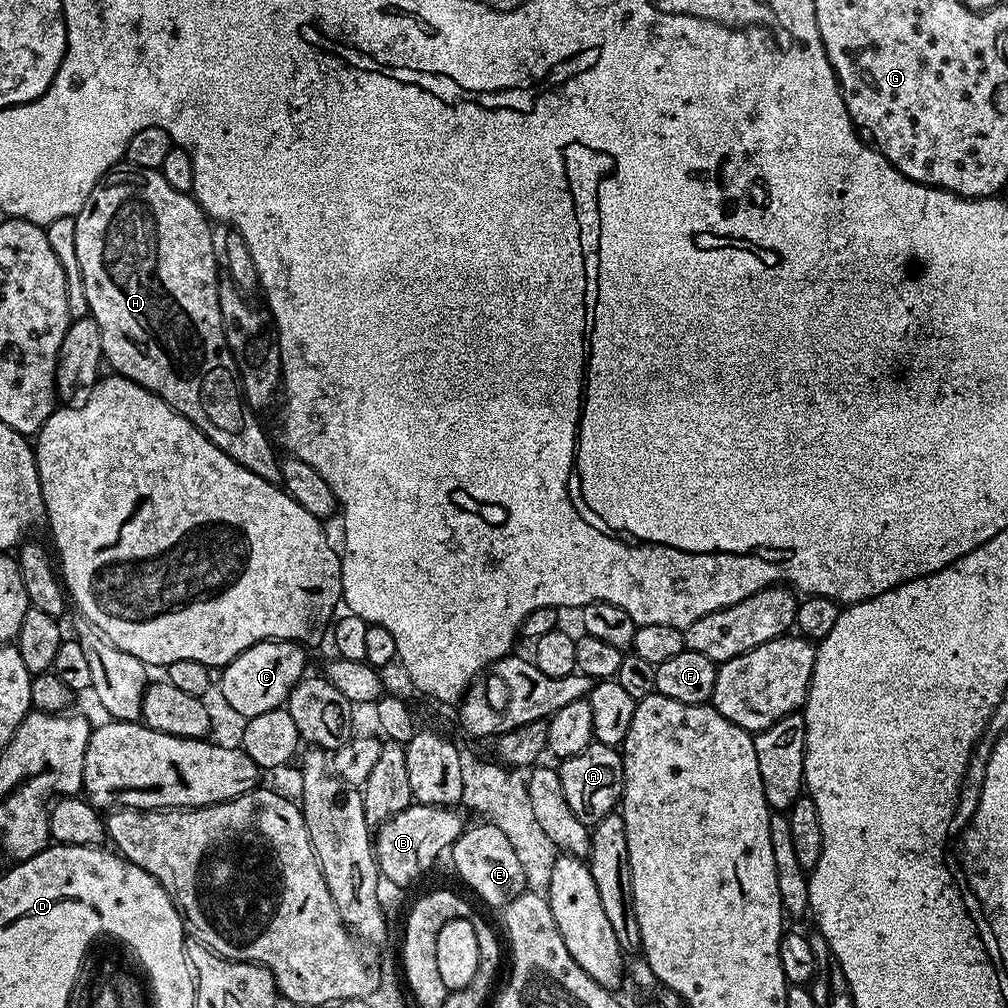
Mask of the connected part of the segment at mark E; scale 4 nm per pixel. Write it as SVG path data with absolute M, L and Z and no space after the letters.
M485 822L467 827L450 847L450 855L461 880L488 905L507 907L508 903L527 889L524 869L510 839L494 823Z

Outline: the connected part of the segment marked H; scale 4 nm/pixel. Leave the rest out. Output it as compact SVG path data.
M117 166L111 172L107 172L104 177L90 190L90 198L82 206L80 213L75 216L76 229L74 230L74 246L78 246L78 266L82 266L82 282L86 286L86 302L91 319L98 322L98 330L102 334L102 350L104 360L113 373L125 376L127 380L133 380L138 386L150 390L158 398L165 400L170 407L178 414L182 414L198 431L205 436L218 450L222 450L238 466L246 466L258 478L274 485L280 484L280 463L278 455L272 449L272 444L268 441L266 433L260 429L260 424L250 415L246 407L240 390L240 377L236 375L236 363L228 349L226 334L222 330L222 310L218 302L220 293L221 273L216 273L218 268L218 244L212 241L212 228L204 211L189 193L179 192L163 176L160 170L154 168L133 168L131 166Z

